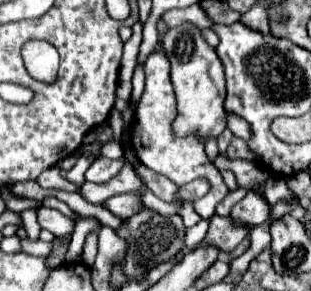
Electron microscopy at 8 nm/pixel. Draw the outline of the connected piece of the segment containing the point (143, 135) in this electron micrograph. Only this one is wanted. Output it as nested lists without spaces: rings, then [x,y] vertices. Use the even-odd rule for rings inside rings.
[[[161,50],[149,54],[145,62],[145,76],[145,90],[135,106],[135,122],[131,124],[131,146],[141,164],[159,174],[165,174],[175,184],[185,184],[195,178],[207,178],[211,190],[203,198],[197,198],[193,202],[193,208],[199,216],[211,218],[215,214],[215,206],[227,196],[229,188],[225,186],[221,172],[207,158],[204,144],[196,135],[178,138],[173,134],[173,120],[177,118],[177,100],[169,76],[169,60]]]

